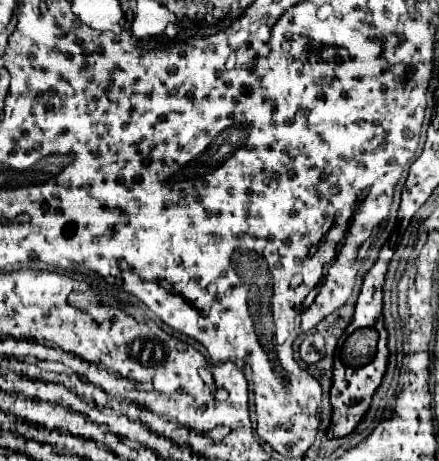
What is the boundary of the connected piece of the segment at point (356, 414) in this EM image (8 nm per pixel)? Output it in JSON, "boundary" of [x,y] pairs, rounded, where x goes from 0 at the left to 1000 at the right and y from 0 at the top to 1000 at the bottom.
{"boundary":[[[859,766],[850,774],[850,783],[827,796],[759,796],[759,839],[754,839],[759,909],[754,909],[754,926],[745,935],[749,952],[786,948],[786,944],[804,939],[809,926],[827,913],[831,896],[845,883],[845,866],[882,805],[882,779],[886,779],[886,766]]]}

